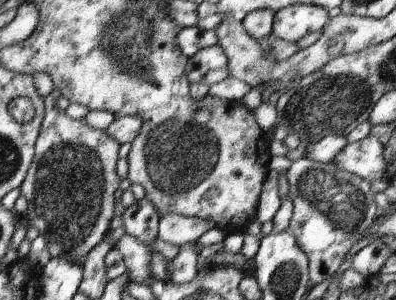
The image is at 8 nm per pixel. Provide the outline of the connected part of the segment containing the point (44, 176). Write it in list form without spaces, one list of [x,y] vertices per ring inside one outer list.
[[[55,88],[43,98],[45,116],[39,126],[39,136],[35,142],[35,154],[31,160],[31,166],[25,174],[25,180],[19,186],[21,196],[27,200],[27,210],[21,216],[21,220],[27,222],[27,226],[39,230],[39,236],[43,234],[47,242],[47,250],[51,256],[81,264],[85,262],[87,252],[103,238],[103,234],[109,234],[109,222],[119,212],[115,206],[115,190],[119,190],[119,178],[117,178],[117,156],[119,156],[119,144],[109,138],[105,132],[89,128],[83,120],[71,120],[65,110],[57,108],[57,98],[61,92]]]

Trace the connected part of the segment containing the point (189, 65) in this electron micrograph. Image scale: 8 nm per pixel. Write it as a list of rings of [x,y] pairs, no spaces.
[[[219,44],[197,50],[185,62],[185,78],[189,84],[199,82],[199,84],[205,84],[207,88],[211,88],[213,84],[225,80],[227,76],[229,76],[227,58],[225,58],[223,50],[219,48]]]

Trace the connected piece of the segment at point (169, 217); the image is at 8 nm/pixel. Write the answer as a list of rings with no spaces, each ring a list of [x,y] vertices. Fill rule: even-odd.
[[[159,210],[159,240],[181,246],[187,242],[199,240],[199,236],[207,230],[211,230],[211,222],[201,220],[201,218],[185,218],[179,214],[167,214],[165,210]]]

